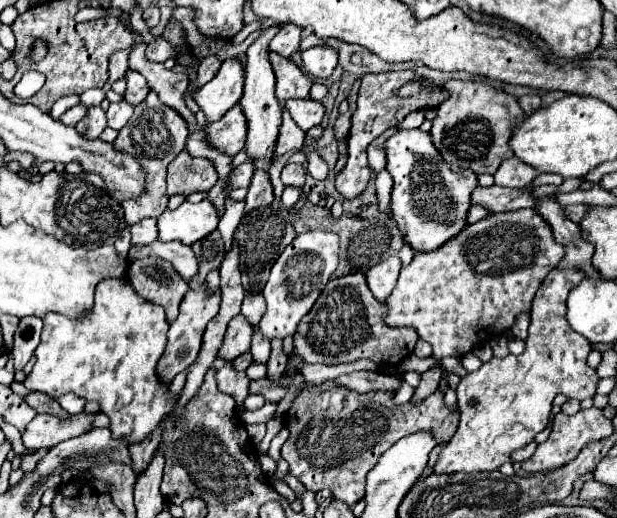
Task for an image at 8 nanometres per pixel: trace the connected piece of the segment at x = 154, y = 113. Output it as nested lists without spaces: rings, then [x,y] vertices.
[[[149,91],[149,95],[139,105],[135,105],[131,119],[119,131],[119,135],[113,143],[115,149],[119,149],[121,153],[131,153],[131,157],[135,157],[139,161],[139,165],[143,165],[143,171],[147,173],[147,193],[143,193],[143,197],[123,203],[125,219],[129,225],[139,223],[145,217],[159,217],[163,213],[167,199],[169,199],[166,193],[167,165],[185,147],[187,133],[189,133],[187,123],[175,113],[175,109],[163,105],[155,91]]]

